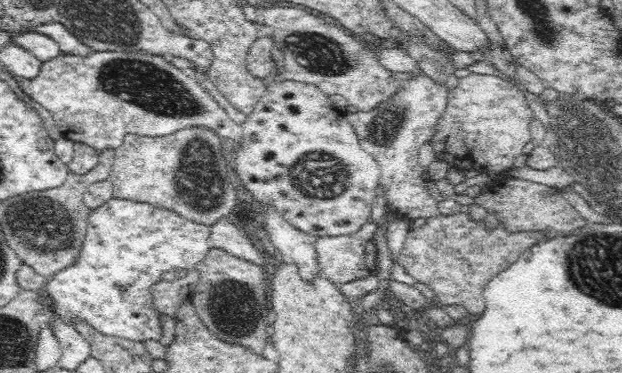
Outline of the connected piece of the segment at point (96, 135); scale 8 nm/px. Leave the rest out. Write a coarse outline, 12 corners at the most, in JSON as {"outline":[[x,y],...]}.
{"outline":[[135,50],[61,54],[16,80],[64,137],[202,126],[240,143],[192,73]]}

